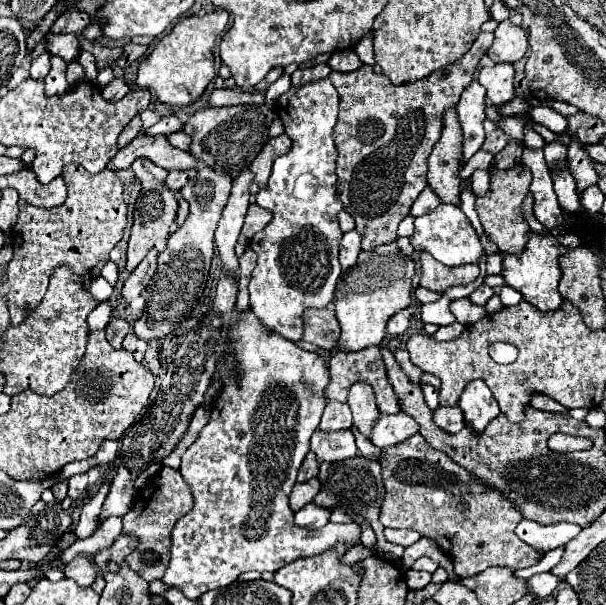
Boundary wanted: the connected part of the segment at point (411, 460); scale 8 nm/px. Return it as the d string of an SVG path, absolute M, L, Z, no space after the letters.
M421 434L407 438L403 444L383 448L379 464L383 466L387 490L379 516L383 526L409 528L435 540L453 558L459 578L475 576L489 566L519 570L539 562L537 552L513 532L523 514L497 490L483 488L465 468L451 462L447 454L431 448Z

